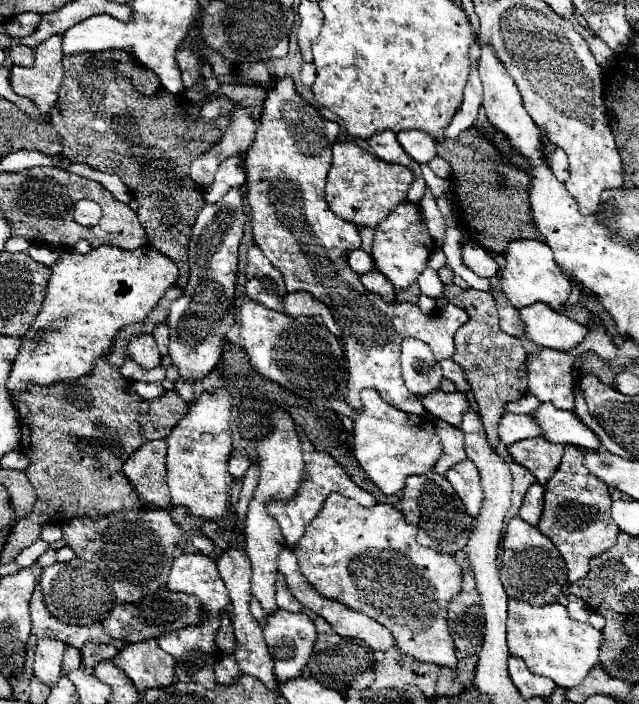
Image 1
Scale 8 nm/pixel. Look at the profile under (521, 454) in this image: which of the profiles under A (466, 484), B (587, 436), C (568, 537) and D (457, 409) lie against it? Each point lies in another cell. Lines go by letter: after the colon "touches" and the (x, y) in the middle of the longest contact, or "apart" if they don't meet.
A: apart
B: touches (551, 441)
C: touches (557, 467)
D: apart

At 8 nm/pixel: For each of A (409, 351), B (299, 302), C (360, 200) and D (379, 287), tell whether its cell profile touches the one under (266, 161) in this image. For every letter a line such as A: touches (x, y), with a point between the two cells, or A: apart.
A: touches (400, 360)
B: touches (325, 306)
C: touches (324, 190)
D: touches (374, 292)

